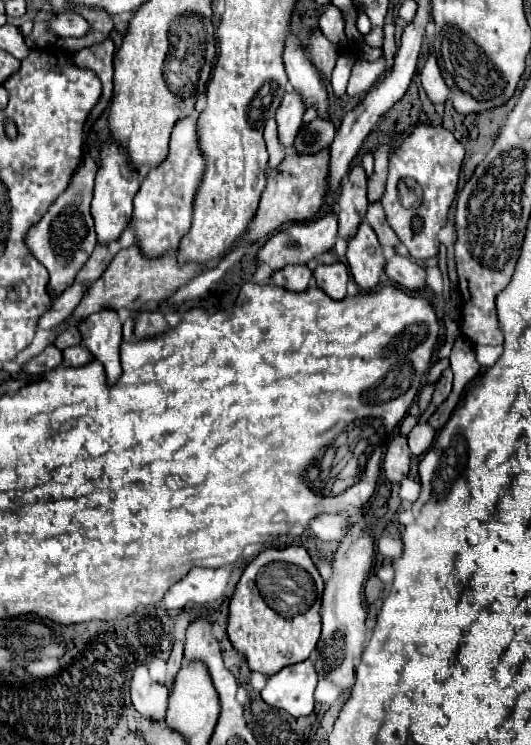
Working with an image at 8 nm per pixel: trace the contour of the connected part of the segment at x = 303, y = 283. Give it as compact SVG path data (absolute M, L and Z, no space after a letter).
M285 266L273 274L273 282L291 292L303 292L311 284L311 270L307 266Z

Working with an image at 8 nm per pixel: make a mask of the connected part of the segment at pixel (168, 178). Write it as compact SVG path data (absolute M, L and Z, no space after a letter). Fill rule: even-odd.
M195 110L191 116L179 120L173 128L171 142L169 142L169 154L163 164L153 168L143 180L141 188L135 196L135 210L133 210L133 228L137 234L137 244L143 250L145 256L157 258L167 254L169 250L177 250L179 240L189 232L191 228L191 214L193 214L193 198L199 186L199 180L205 170L203 156L199 152L197 144L197 120L199 112Z

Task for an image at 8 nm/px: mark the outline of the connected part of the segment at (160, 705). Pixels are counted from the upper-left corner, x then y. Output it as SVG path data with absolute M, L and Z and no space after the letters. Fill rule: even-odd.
M139 666L131 680L131 700L143 718L161 722L167 710L167 686L153 682L147 666Z

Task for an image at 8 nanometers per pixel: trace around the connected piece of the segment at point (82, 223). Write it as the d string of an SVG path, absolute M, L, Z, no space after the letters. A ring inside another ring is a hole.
M83 156L77 172L71 178L69 188L57 198L57 202L49 208L49 212L41 218L41 222L35 224L27 234L27 246L49 272L47 292L51 298L57 298L63 290L67 290L75 282L77 272L83 268L93 248L97 246L97 234L89 212L95 174L97 174L97 162L93 160L93 156Z

